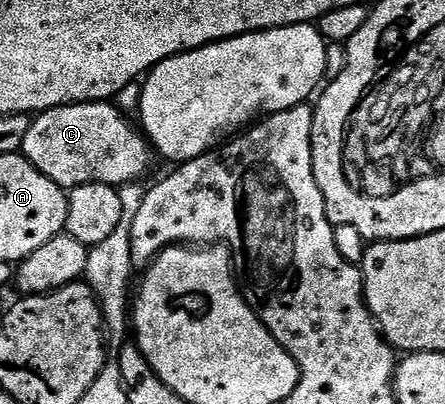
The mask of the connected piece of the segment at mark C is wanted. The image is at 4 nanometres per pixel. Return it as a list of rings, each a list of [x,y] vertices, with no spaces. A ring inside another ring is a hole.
[[[97,102],[95,104],[67,104],[39,113],[32,120],[22,149],[25,160],[40,171],[41,176],[50,178],[59,188],[71,190],[83,184],[111,184],[123,186],[141,179],[140,175],[152,164],[153,149],[142,135],[141,129],[124,116],[115,103]]]

